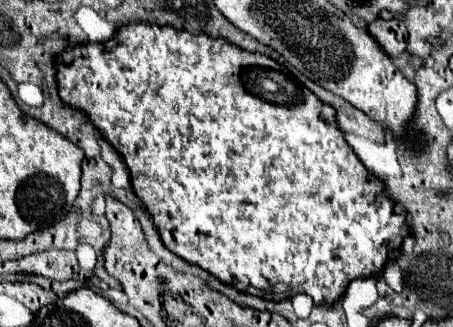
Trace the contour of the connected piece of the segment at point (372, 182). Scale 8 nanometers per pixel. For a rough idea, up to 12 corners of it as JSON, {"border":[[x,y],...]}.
{"border":[[156,23],[58,55],[164,245],[332,305],[410,235],[334,107]]}

